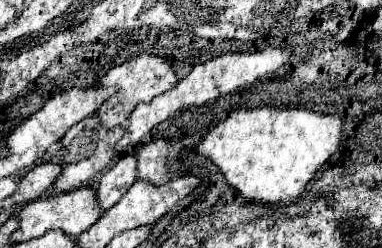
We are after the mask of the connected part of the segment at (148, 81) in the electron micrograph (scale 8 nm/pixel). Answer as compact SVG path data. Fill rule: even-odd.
M134 57L134 59L126 61L124 65L110 69L106 75L102 75L96 81L96 87L116 87L118 93L112 95L108 101L104 101L102 107L94 115L100 119L100 123L104 123L104 127L124 125L128 115L132 113L132 109L138 103L150 103L156 95L162 95L164 91L172 89L172 85L176 81L178 79L176 79L172 67L168 63L164 63L160 57Z

